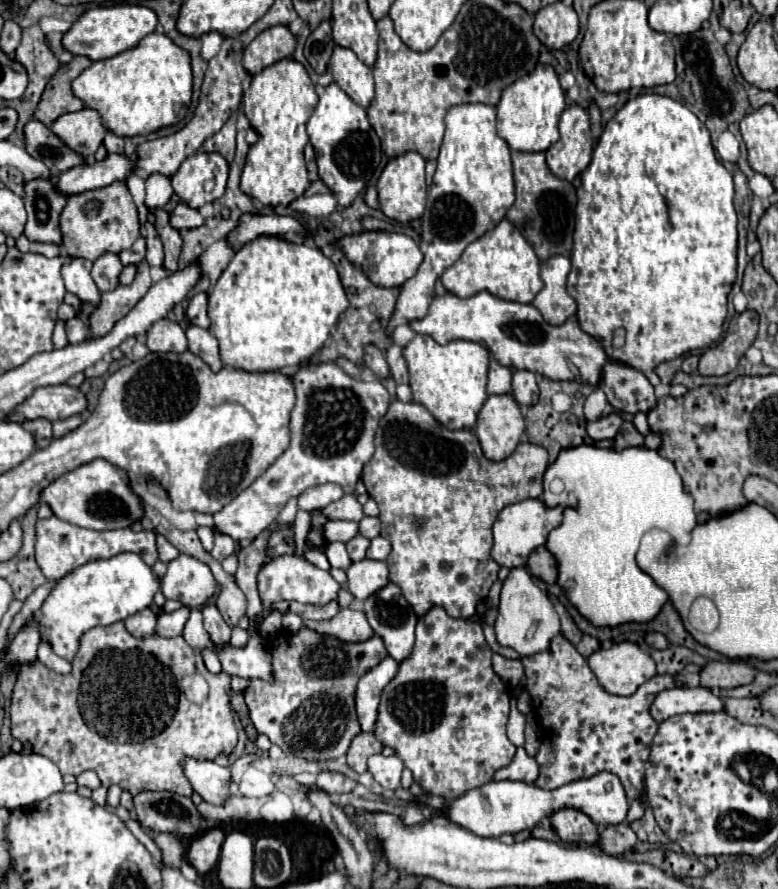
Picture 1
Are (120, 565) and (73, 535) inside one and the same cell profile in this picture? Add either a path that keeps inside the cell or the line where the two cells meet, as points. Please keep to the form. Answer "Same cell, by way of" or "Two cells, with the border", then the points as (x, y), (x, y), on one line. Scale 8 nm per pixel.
Two cells, with the border (57, 581), (86, 563), (111, 559), (125, 552), (137, 553), (142, 556), (142, 559), (148, 565), (153, 566)

